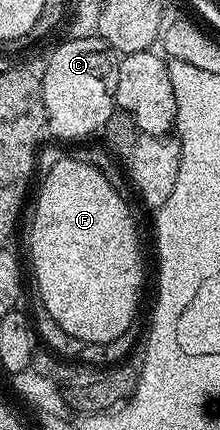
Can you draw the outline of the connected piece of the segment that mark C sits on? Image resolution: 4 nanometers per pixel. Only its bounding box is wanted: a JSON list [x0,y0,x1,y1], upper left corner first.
[41,37,116,141]

